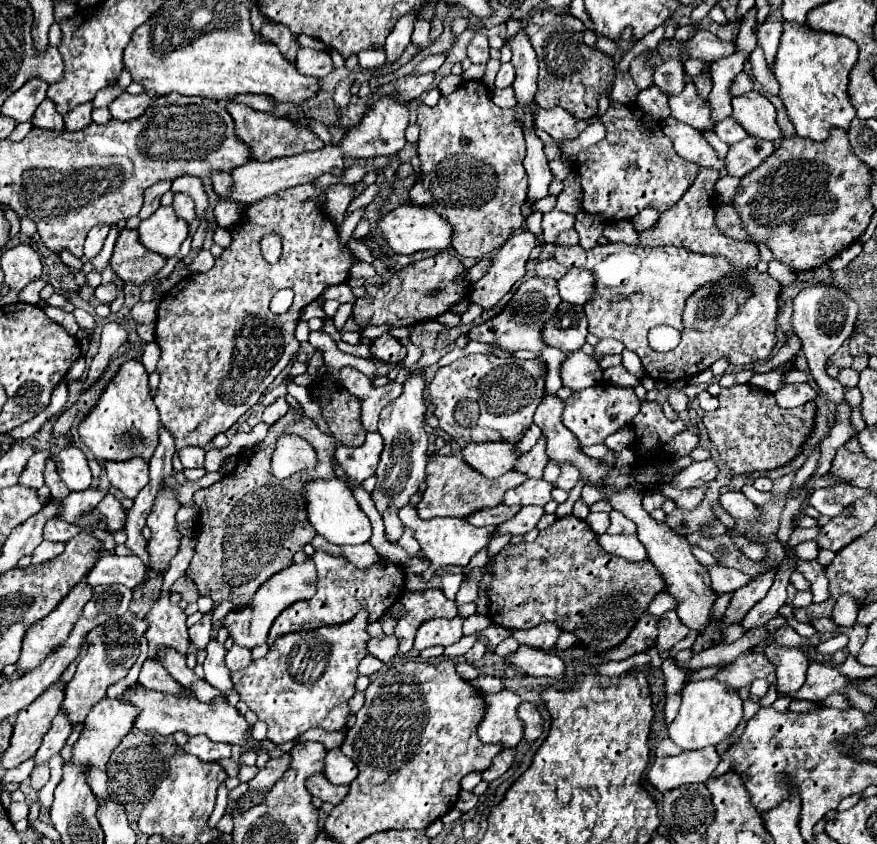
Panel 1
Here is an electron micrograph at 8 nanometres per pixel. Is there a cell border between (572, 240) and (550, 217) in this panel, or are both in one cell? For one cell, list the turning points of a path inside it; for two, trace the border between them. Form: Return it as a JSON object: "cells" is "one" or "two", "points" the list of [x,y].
{"cells":"two","points":[[554,243],[556,236],[559,236],[562,232],[565,232],[566,230],[574,229]]}

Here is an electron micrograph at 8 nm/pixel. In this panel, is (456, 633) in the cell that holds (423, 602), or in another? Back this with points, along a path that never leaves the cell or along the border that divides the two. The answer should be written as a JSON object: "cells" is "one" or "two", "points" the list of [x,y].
{"cells":"two","points":[[413,648],[418,628],[424,622],[433,619],[451,620],[452,618],[455,618],[458,615]]}

